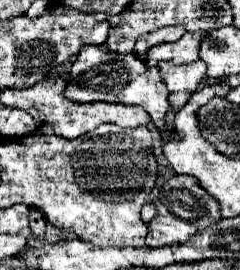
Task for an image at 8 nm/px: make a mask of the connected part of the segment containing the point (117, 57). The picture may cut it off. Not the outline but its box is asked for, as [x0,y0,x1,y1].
[65,44,173,142]

